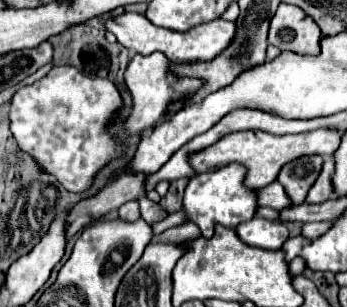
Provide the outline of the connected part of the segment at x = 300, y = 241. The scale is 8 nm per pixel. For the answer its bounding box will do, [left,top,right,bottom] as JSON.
[281,237,309,261]

